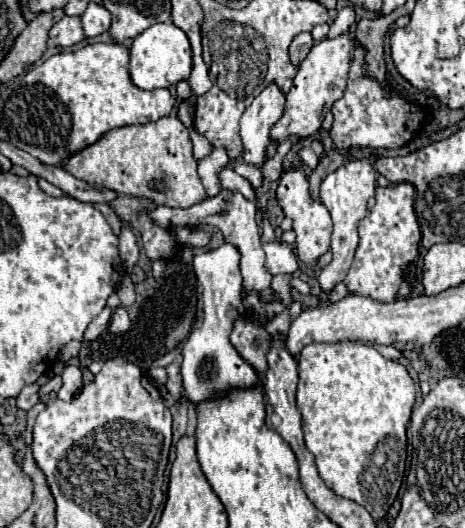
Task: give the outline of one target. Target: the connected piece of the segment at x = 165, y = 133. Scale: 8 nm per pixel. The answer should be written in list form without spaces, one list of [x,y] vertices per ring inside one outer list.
[[[176,114],[140,126],[112,128],[96,140],[96,144],[82,148],[76,156],[68,156],[62,168],[100,188],[146,198],[170,208],[188,208],[206,198],[206,190],[196,172],[196,160],[192,156],[190,132]]]

